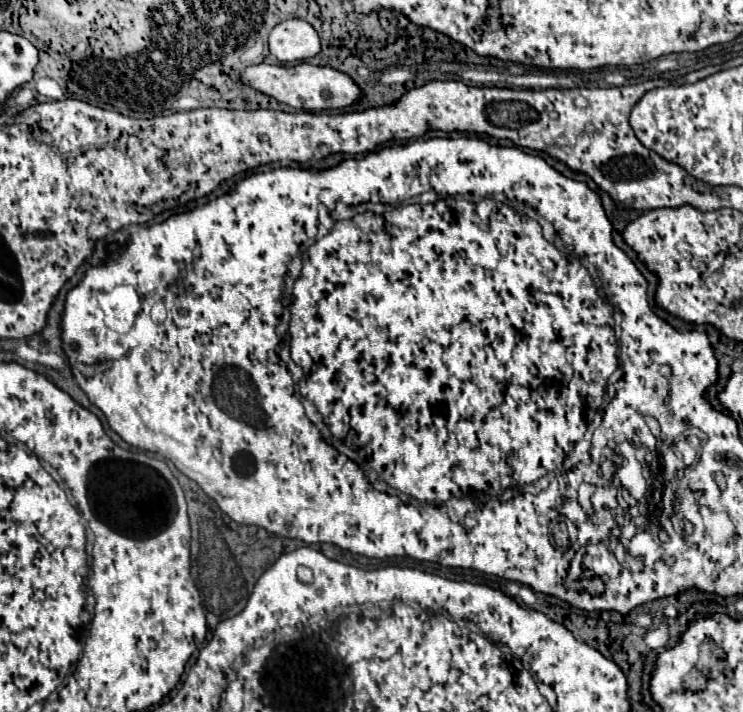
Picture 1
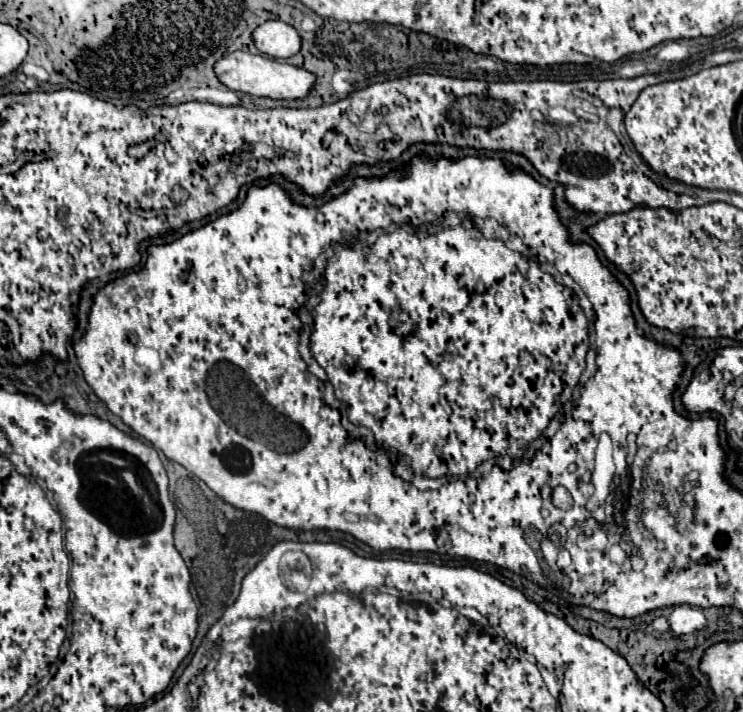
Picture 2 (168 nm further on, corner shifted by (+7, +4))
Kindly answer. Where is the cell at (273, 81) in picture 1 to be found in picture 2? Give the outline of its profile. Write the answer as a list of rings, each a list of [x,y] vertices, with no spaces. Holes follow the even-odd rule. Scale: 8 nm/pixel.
[[[242,50],[224,54],[216,64],[214,64],[214,72],[218,76],[218,80],[228,86],[230,90],[236,92],[244,92],[244,94],[252,94],[252,96],[268,96],[268,98],[304,98],[312,86],[314,86],[314,76],[302,68],[296,68],[292,64],[286,62],[278,62],[278,60],[270,60],[258,54],[248,54]]]

